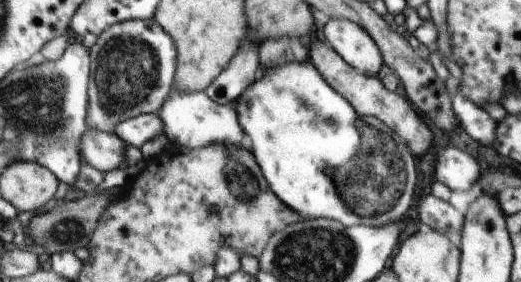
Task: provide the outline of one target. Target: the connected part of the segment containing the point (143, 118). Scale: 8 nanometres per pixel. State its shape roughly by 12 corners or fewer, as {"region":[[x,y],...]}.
{"region":[[157,113],[119,122],[114,134],[123,143],[141,147],[164,134]]}

